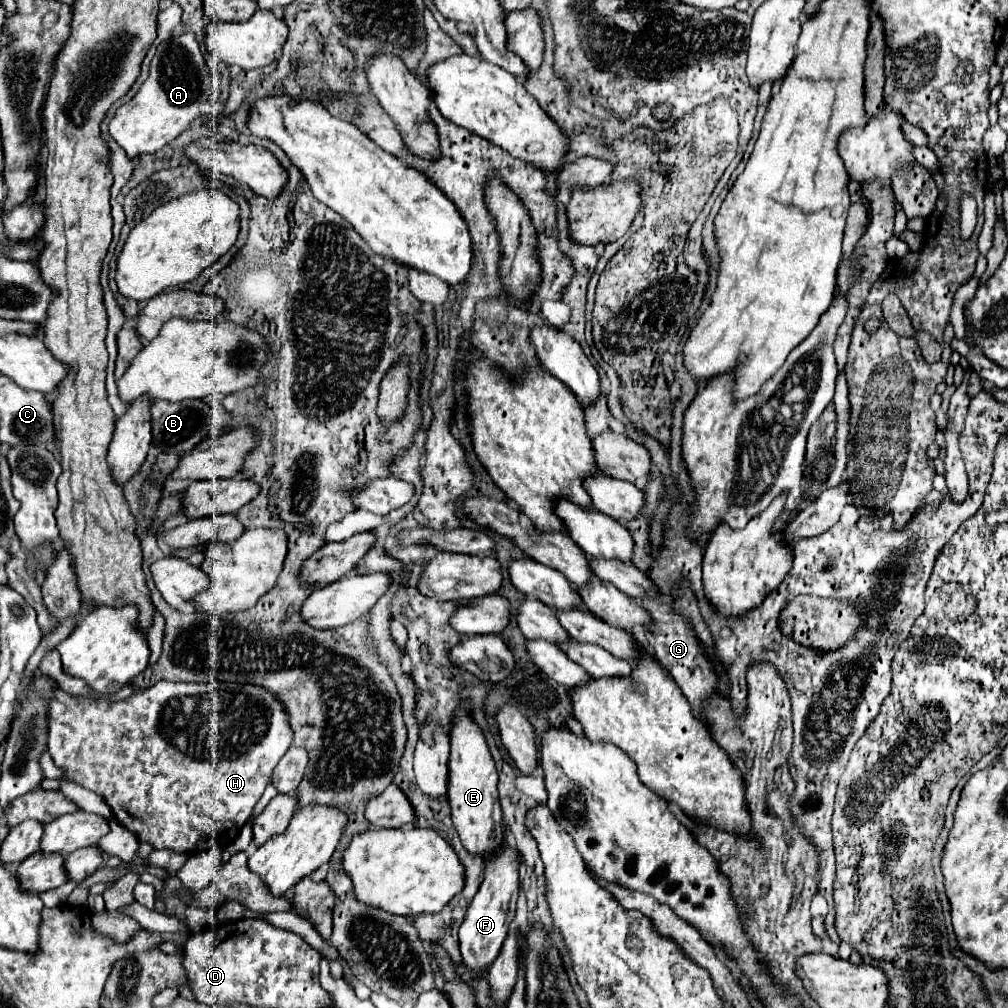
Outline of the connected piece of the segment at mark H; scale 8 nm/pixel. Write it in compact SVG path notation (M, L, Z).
M167 682L137 690L123 702L81 700L63 690L51 700L49 754L79 786L103 796L115 818L153 848L197 854L231 844L271 782L275 764L291 748L293 730L281 698L255 684Z

